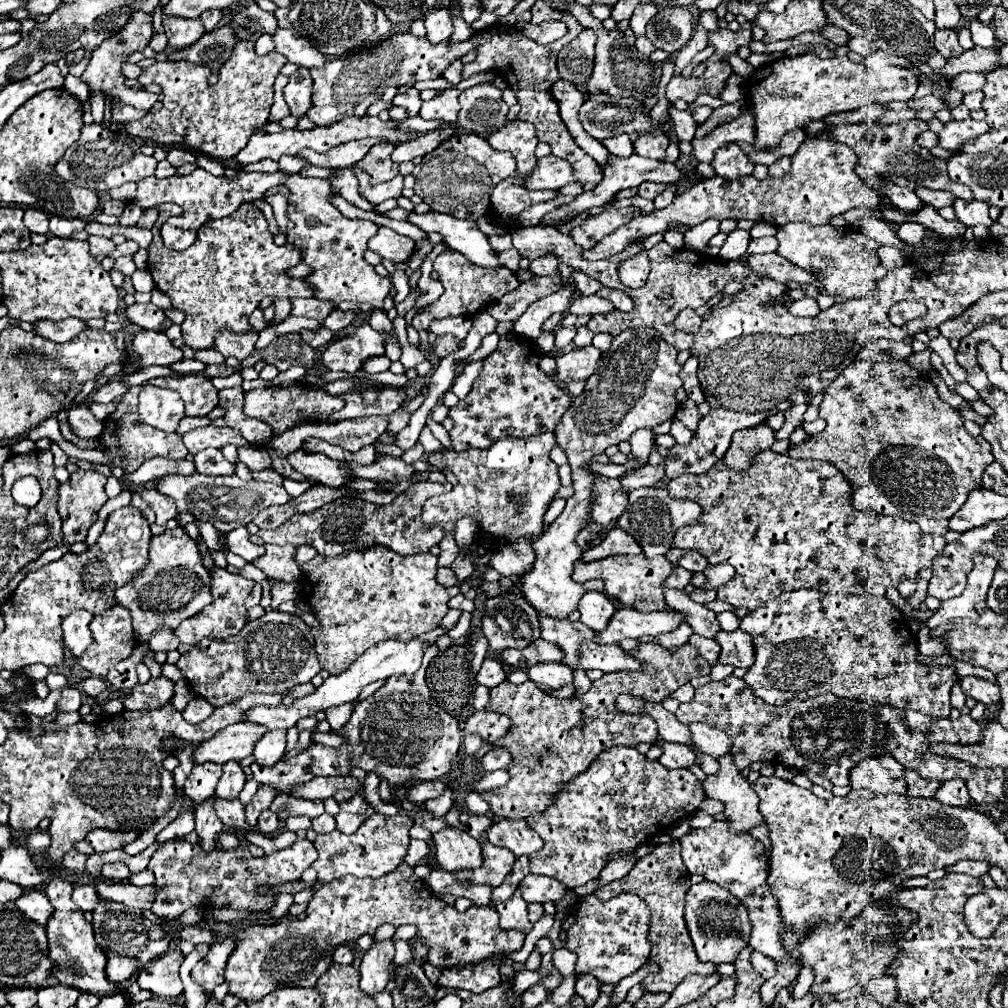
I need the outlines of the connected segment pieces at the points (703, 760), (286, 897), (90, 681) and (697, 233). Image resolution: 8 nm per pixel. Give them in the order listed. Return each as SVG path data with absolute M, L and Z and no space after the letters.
M700 753L700 755L698 755L696 763L700 765L706 775L715 774L719 770L717 761L705 753Z
M280 893L278 899L276 899L276 907L270 909L268 913L272 915L272 919L280 919L280 917L288 915L288 909L290 909L292 903L294 903L294 899L292 899L290 893Z
M88 677L80 683L80 689L88 695L88 697L96 697L106 689L106 681L100 677Z
M708 219L684 233L686 247L692 250L701 250L706 247L717 233L719 233L720 222L715 219Z

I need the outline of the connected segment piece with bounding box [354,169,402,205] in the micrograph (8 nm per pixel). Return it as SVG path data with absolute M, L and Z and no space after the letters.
M354 169L354 173L356 173L358 181L360 181L360 193L362 193L362 197L366 201L374 203L374 205L378 205L378 203L382 203L386 199L392 199L392 197L400 197L402 195L402 175L396 175L392 181L380 183L380 185L372 187L368 183L368 175L364 175L364 171L356 171Z

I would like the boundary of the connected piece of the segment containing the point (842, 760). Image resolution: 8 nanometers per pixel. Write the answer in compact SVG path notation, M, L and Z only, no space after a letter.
M728 675L722 681L710 681L708 685L698 687L694 699L678 707L676 717L684 725L704 723L728 733L734 741L732 757L740 771L754 761L768 761L782 763L798 771L814 771L830 779L834 785L848 785L848 773L856 763L866 757L892 755L906 769L914 769L926 779L964 779L976 805L994 805L1004 797L1004 771L968 767L968 763L940 759L928 751L928 743L934 741L960 745L976 743L976 739L980 739L980 725L970 715L962 715L956 721L936 719L918 711L840 699L832 693L816 695L814 703L810 699L796 699L782 705L768 705L748 691L744 679Z

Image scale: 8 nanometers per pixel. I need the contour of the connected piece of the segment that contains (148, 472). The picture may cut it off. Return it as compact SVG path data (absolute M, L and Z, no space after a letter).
M152 457L144 465L140 465L140 469L136 469L134 473L128 473L124 477L124 481L130 483L130 485L140 487L150 479L160 479L160 477L172 475L172 473L194 475L196 473L196 465L194 465L194 461L188 461L188 459L172 461L172 459L164 459L164 457Z

